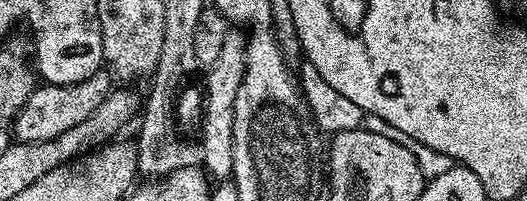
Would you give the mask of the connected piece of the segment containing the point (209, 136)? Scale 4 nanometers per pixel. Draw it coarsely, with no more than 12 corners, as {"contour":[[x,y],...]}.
{"contour":[[230,31],[207,70],[202,165],[232,175],[234,99],[246,37]]}

